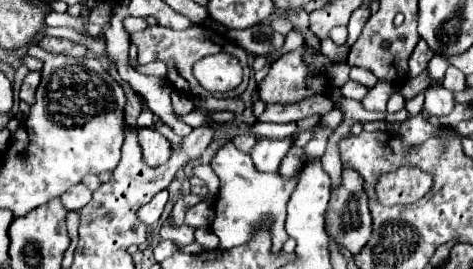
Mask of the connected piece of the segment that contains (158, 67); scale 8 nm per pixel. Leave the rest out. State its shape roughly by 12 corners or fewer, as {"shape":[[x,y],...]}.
{"shape":[[161,61],[139,65],[143,75],[165,77],[167,67]]}

